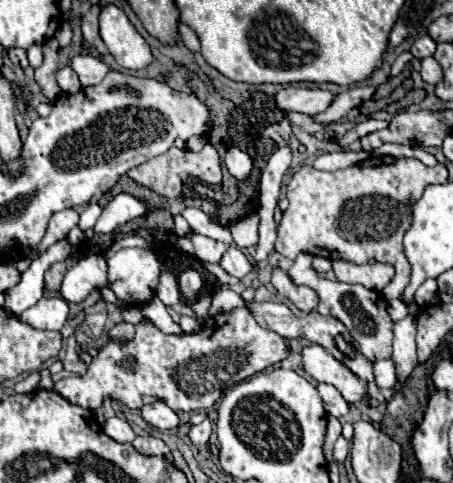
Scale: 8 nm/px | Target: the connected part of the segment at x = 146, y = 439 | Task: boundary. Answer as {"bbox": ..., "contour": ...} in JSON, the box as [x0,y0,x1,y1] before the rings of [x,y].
{"bbox":[132,436,172,462],"contour":[[[136,436],[136,440],[132,444],[142,454],[160,454],[168,462],[172,462],[172,454],[170,454],[168,446],[160,438],[154,438],[154,436]]]}

